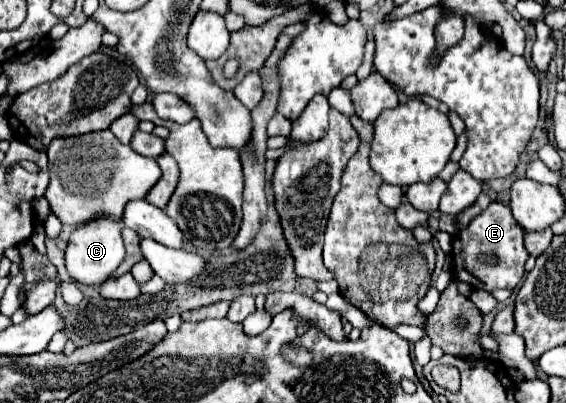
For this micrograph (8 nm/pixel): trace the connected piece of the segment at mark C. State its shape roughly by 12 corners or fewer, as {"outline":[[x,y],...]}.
{"outline":[[80,224],[66,248],[68,274],[100,286],[124,258],[122,224]]}

